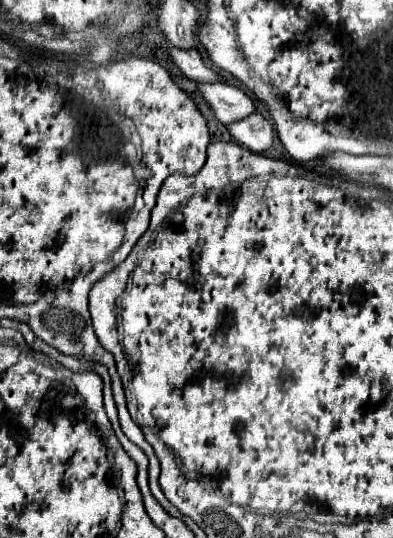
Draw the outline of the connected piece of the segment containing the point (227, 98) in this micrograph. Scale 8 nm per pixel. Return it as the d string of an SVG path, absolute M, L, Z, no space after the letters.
M196 82L196 86L222 124L238 122L256 110L252 100L228 82Z

